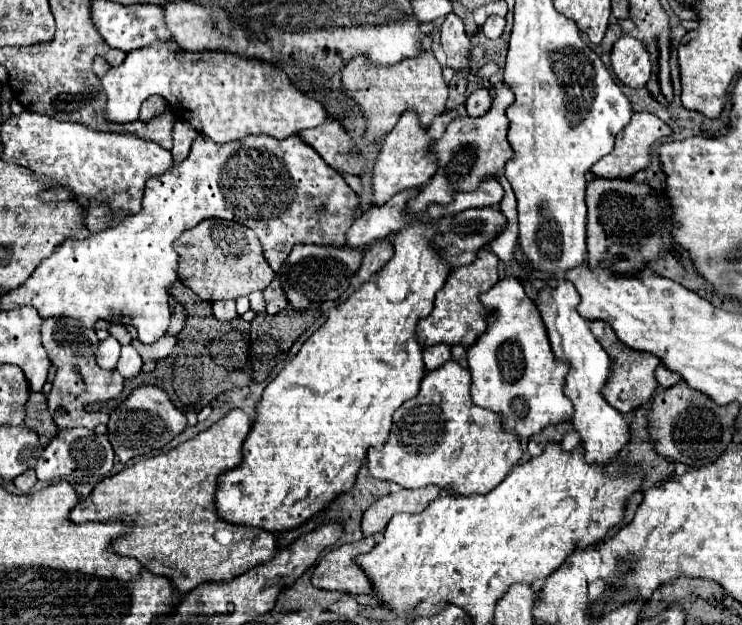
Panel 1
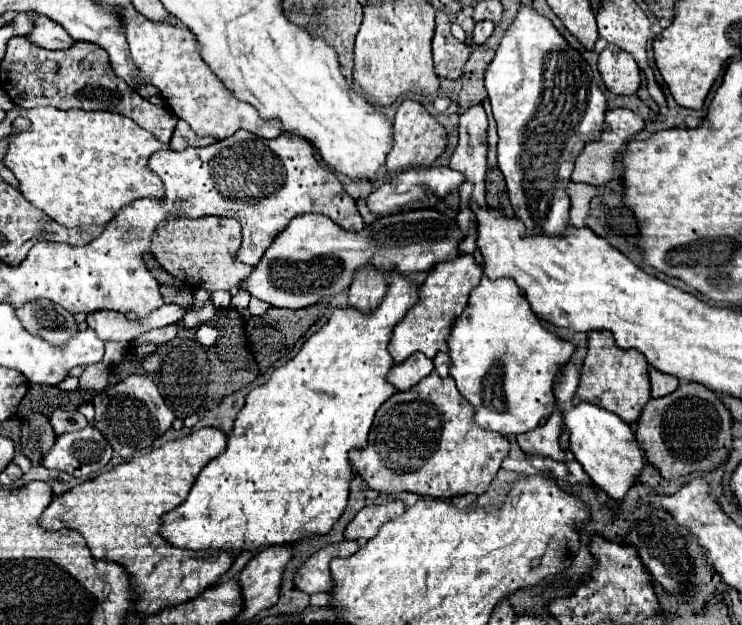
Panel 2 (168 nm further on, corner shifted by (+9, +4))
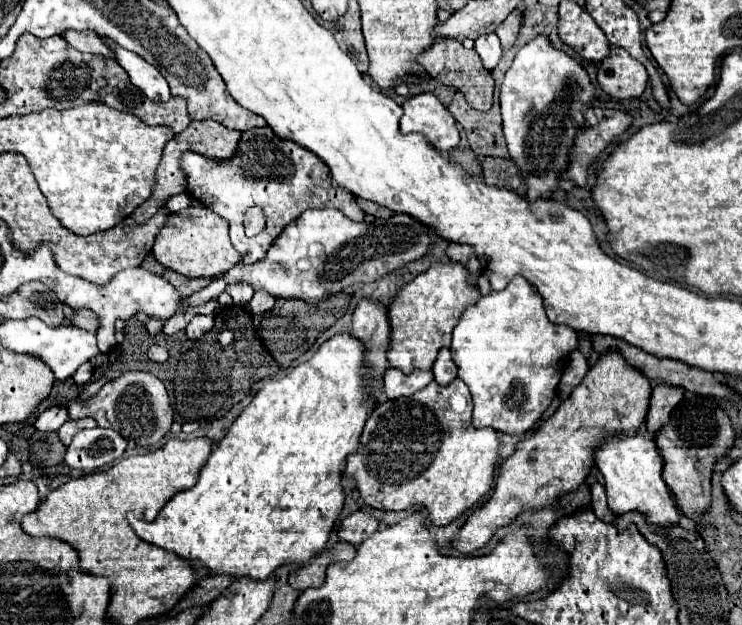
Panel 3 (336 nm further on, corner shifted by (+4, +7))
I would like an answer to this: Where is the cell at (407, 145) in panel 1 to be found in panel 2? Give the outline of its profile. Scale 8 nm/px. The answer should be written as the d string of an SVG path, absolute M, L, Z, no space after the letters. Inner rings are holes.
M404 99L394 117L394 147L388 153L386 169L388 173L396 173L410 167L428 167L446 151L446 145L446 129L436 121L436 117L432 117L422 103L414 99Z

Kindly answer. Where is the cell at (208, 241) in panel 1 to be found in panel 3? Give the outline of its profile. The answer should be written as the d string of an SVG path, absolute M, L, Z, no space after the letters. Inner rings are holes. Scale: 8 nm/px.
M189 206L169 214L165 226L155 238L155 260L187 278L217 278L233 266L241 264L239 252L229 242L229 222L205 206Z

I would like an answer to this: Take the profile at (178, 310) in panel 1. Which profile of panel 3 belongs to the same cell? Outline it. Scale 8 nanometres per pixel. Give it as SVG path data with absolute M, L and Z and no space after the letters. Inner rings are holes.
M165 270L163 272L163 278L169 280L169 284L175 286L175 290L181 294L181 296L189 296L201 288L205 288L211 280L193 280L193 278L187 278L187 276L181 276L173 270Z

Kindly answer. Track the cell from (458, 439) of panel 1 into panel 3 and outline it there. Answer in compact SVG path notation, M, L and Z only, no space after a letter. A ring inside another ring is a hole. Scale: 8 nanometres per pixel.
M455 378L449 386L439 386L433 380L427 388L415 392L409 398L377 404L371 420L365 424L365 432L361 434L361 448L347 456L343 474L357 480L357 488L363 500L373 508L405 510L413 504L419 504L429 510L435 524L449 524L491 490L493 472L499 462L499 432L493 428L475 428L471 424L471 412L471 394L461 378ZM455 394L461 394L467 400L467 408L463 412L451 410L451 396Z

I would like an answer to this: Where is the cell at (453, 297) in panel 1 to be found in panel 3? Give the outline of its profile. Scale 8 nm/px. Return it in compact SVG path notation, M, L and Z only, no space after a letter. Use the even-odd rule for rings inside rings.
M449 262L449 264L431 264L431 268L423 274L419 274L413 282L409 282L407 286L403 286L399 290L399 294L395 296L393 304L389 306L389 320L391 320L391 342L389 342L389 350L387 350L387 360L389 366L399 368L401 372L409 374L415 368L421 370L431 370L439 350L443 346L451 346L451 330L457 324L457 318L461 318L461 312L469 306L475 304L481 298L481 292L477 286L469 284L469 270L463 268L459 262Z

